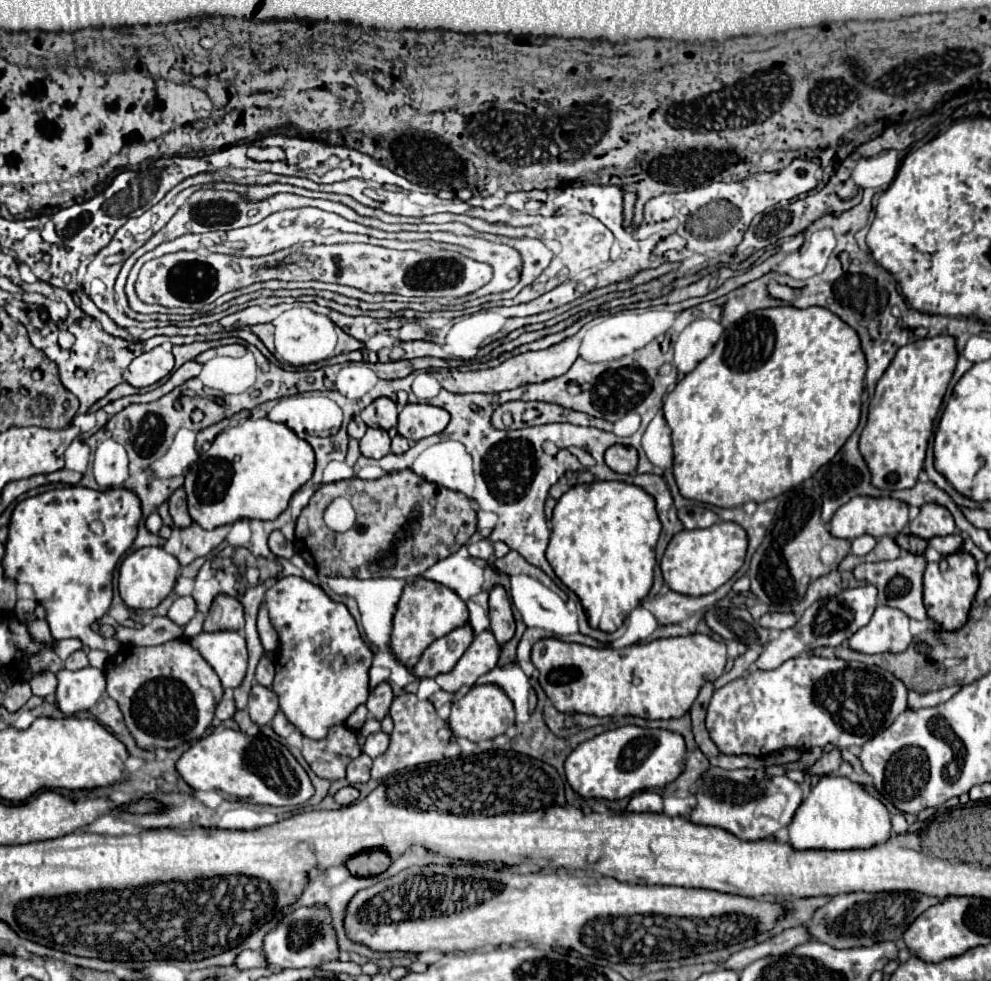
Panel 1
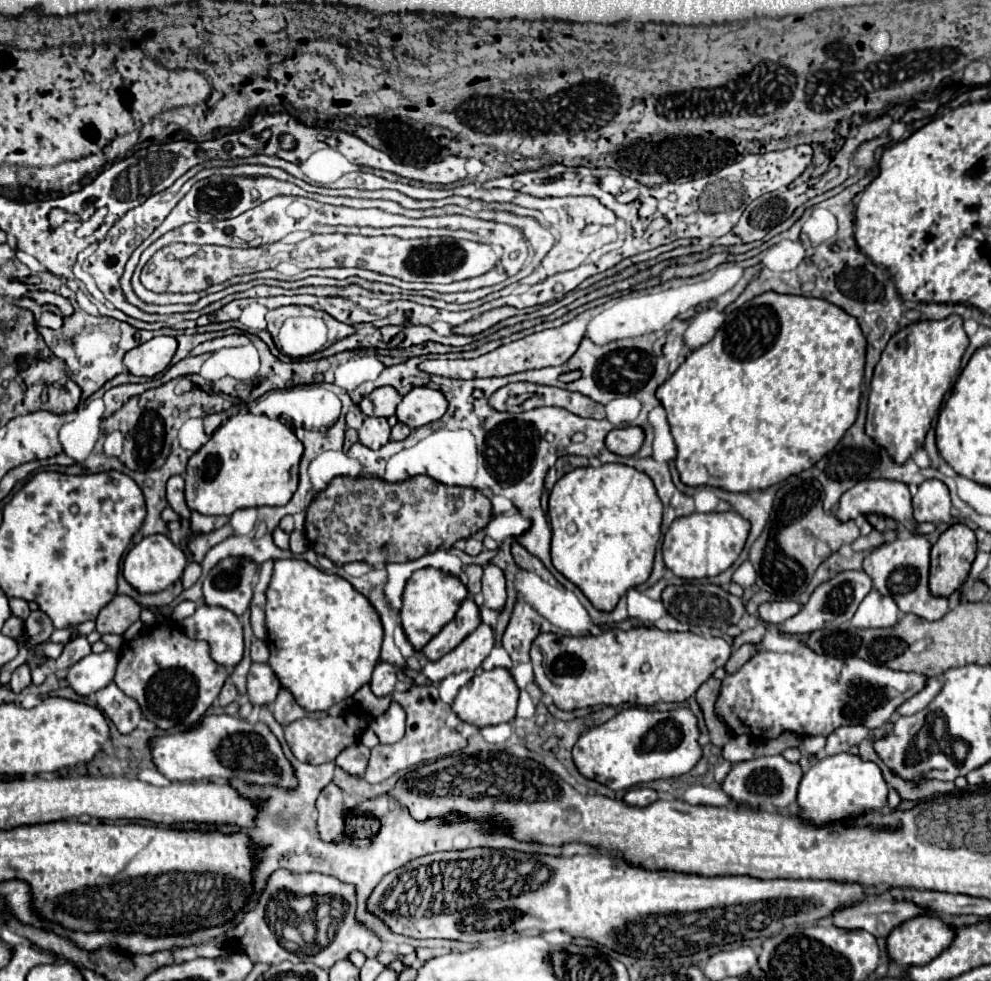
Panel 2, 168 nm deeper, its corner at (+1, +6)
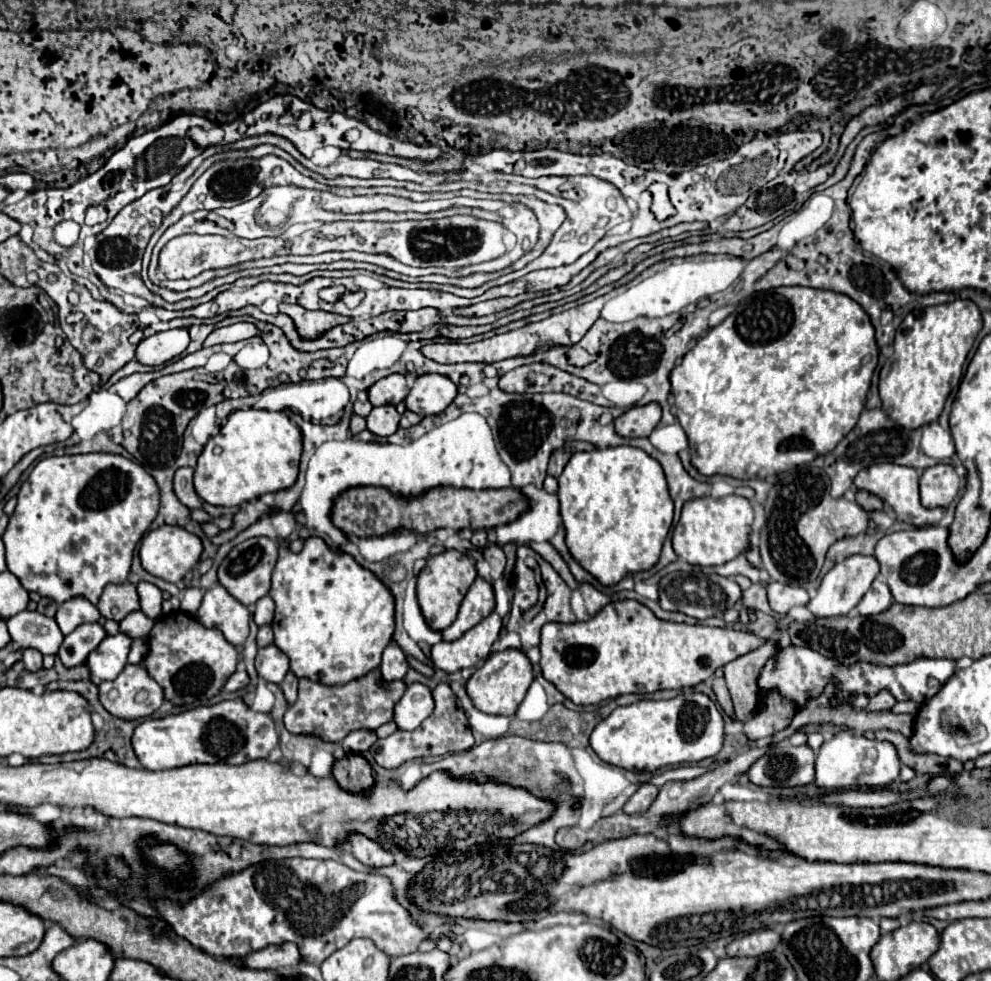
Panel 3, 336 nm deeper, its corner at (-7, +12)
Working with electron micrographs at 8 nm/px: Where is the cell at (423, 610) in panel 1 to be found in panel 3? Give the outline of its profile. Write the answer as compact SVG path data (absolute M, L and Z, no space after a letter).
M445 551L441 555L433 555L427 559L427 565L417 575L417 599L421 613L433 631L443 631L455 621L459 605L467 589L473 585L475 577L477 577L475 563L459 551Z

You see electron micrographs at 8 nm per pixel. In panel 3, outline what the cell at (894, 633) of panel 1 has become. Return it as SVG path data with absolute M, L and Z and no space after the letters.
M877 577L873 581L871 589L859 601L857 609L861 615L879 615L893 605L893 595L891 595L887 583L883 583L883 581L885 581L883 577Z

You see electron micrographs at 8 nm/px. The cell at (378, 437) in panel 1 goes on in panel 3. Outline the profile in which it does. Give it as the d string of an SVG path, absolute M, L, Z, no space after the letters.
M393 405L375 407L367 417L367 429L377 437L389 437L399 429L399 413Z

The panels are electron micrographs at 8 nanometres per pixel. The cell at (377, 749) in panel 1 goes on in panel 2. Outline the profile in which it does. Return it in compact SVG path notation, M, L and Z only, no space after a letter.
M391 701L389 709L375 717L369 727L377 733L381 743L397 743L405 733L405 711L397 701Z

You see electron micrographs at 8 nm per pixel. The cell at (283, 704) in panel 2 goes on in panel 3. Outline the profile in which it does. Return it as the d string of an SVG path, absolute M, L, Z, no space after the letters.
M289 673L281 683L281 691L283 691L289 705L295 703L295 699L297 699L297 685L299 685L299 679L293 673Z

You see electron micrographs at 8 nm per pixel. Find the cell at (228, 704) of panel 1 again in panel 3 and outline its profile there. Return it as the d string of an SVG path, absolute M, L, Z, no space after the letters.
M239 667L239 669L229 677L225 689L227 689L229 693L233 693L233 691L239 691L239 689L243 689L243 687L247 687L247 685L249 685L249 675L247 675L247 671L245 671L243 667Z

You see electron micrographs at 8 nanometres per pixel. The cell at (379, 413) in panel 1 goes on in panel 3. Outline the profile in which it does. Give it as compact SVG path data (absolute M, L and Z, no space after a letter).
M395 373L395 375L379 379L367 393L369 393L369 401L373 407L399 405L409 395L409 387L405 383L405 377Z

